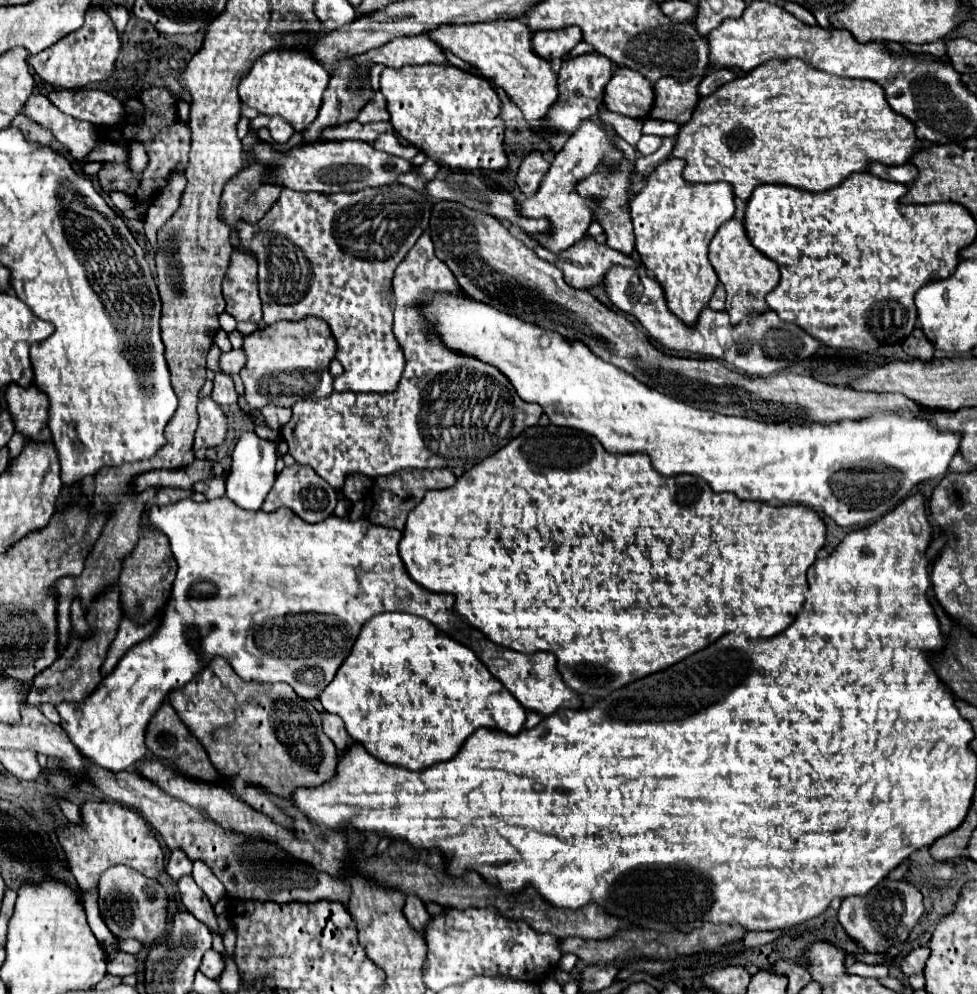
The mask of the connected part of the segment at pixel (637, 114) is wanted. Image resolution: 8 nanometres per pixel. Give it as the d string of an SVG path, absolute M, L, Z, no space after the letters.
M630 68L612 70L612 78L604 88L602 100L610 112L644 120L652 110L652 102L654 88L640 72L634 72Z

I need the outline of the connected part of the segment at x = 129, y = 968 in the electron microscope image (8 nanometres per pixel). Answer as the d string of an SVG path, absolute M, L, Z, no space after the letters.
M118 952L110 962L108 962L108 974L112 976L128 976L136 972L136 958L126 954L126 952Z

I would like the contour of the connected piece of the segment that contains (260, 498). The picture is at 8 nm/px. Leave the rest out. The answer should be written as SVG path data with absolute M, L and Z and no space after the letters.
M254 432L242 434L232 454L232 472L226 478L226 496L244 510L260 510L276 480L276 444L260 440Z

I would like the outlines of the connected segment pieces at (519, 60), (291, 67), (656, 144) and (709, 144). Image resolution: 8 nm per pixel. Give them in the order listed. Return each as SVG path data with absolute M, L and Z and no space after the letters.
M498 18L490 22L464 24L464 26L444 24L438 30L430 32L428 36L440 46L448 48L458 58L462 58L464 62L468 62L480 76L492 80L498 88L502 88L510 96L510 100L522 110L532 132L544 138L556 134L556 130L546 122L550 106L558 102L556 74L552 72L550 62L534 54L530 44L532 40L530 30L522 20Z
M270 50L254 60L248 74L238 84L240 100L258 110L260 114L278 114L288 120L296 132L310 126L310 122L318 116L322 94L328 88L330 74L326 68L316 62L306 50Z
M642 136L640 142L636 144L636 150L642 154L642 156L648 156L652 152L656 152L662 144L662 138L660 136Z
M790 58L790 60L770 60L750 72L740 74L738 78L734 78L732 82L724 84L722 88L718 88L718 92L712 92L706 98L698 100L698 108L694 108L694 118L680 126L678 134L676 134L676 144L672 150L672 158L682 158L686 162L684 166L684 180L688 182L730 182L734 196L740 200L748 200L752 190L760 184L786 184L786 186L794 186L794 188L802 188L808 192L822 192L822 190L830 190L834 186L838 186L846 176L850 176L852 172L864 172L868 170L870 162L882 162L886 166L898 166L898 164L906 164L910 160L910 156L922 148L922 140L916 138L914 134L914 124L896 114L886 98L884 98L884 90L870 82L870 80L856 80L856 78L840 78L840 76L830 76L818 68L810 68L810 64L806 64L804 60L798 58Z

